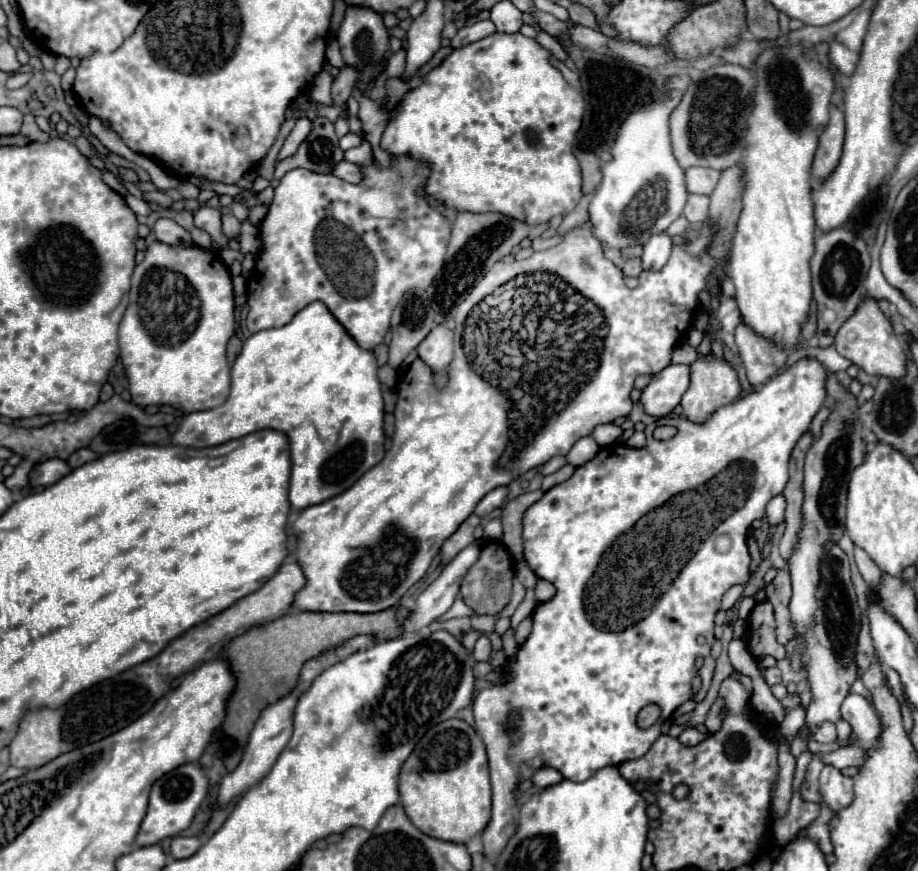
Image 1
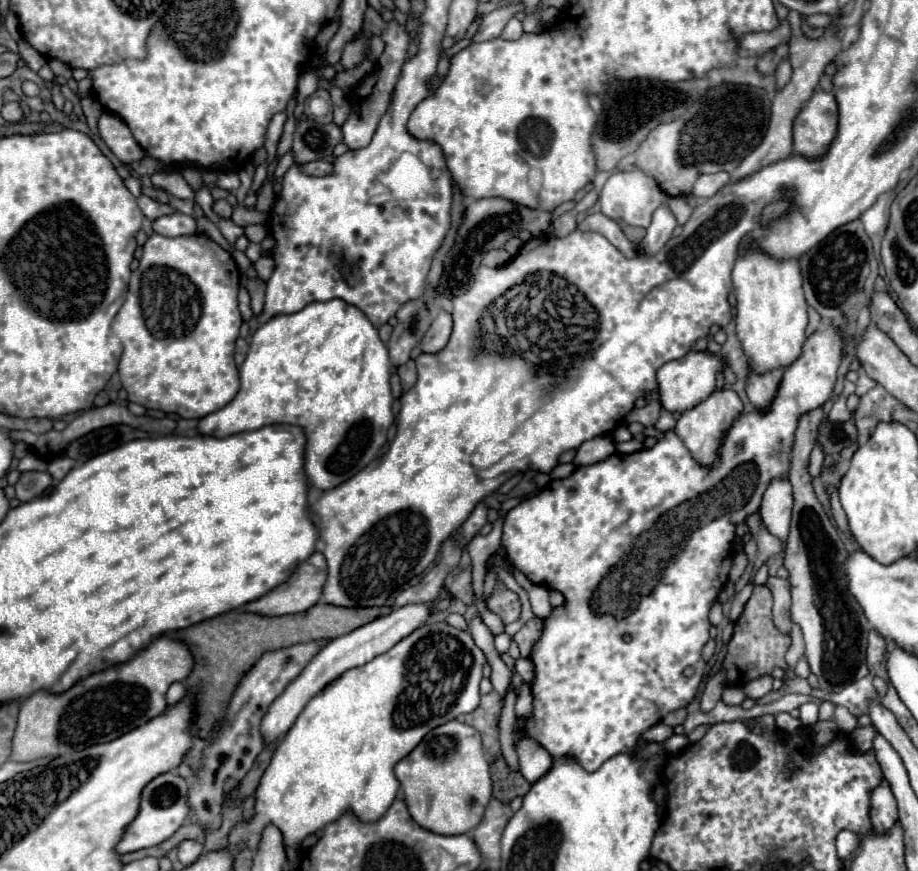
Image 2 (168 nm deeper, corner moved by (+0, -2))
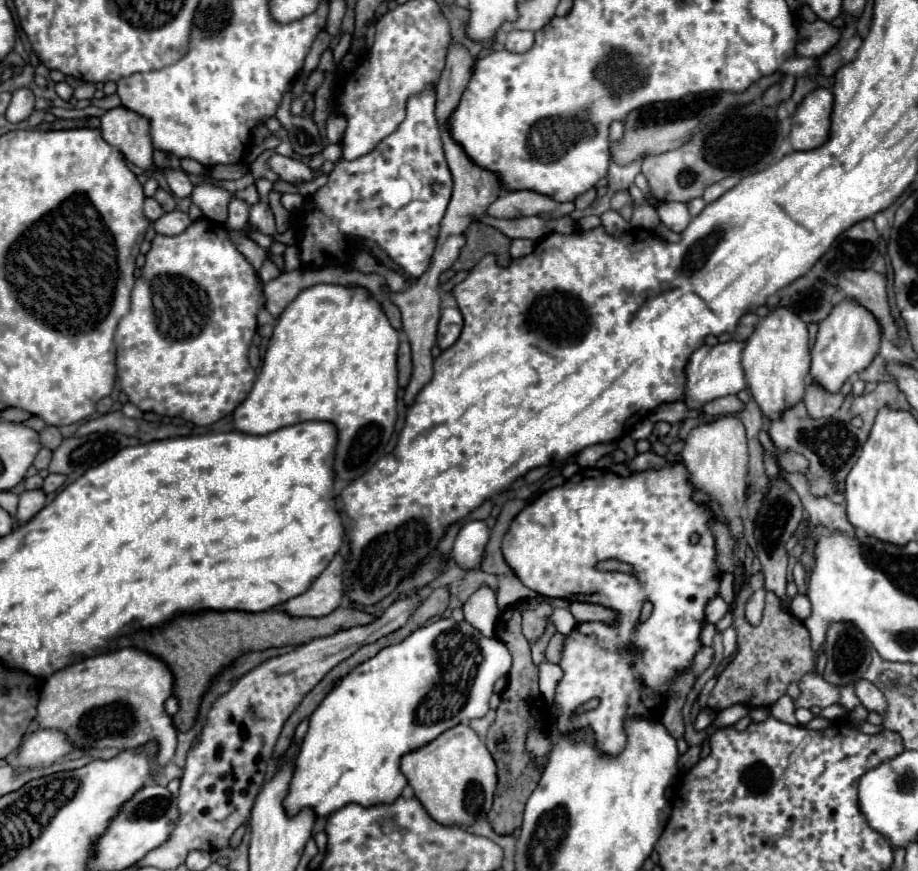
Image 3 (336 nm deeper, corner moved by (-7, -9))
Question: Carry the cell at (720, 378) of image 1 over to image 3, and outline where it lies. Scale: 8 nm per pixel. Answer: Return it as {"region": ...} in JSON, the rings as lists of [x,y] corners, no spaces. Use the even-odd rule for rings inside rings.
{"region":[[[724,415],[700,427],[694,427],[682,449],[682,461],[690,471],[690,481],[696,489],[708,493],[722,507],[724,517],[730,521],[730,531],[736,539],[742,537],[740,511],[744,507],[746,493],[746,473],[748,473],[748,447],[746,429],[738,415]]]}

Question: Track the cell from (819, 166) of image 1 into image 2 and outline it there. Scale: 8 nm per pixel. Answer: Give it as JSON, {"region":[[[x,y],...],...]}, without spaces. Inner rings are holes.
{"region":[[[817,90],[809,102],[801,108],[801,112],[797,114],[795,122],[793,122],[793,152],[807,156],[807,158],[817,158],[823,156],[829,148],[829,144],[833,142],[835,134],[837,134],[837,102],[835,96],[831,92],[825,90]]]}

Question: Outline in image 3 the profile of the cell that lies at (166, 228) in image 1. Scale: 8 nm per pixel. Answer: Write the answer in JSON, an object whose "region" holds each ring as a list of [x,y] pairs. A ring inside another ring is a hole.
{"region":[[[170,211],[162,215],[158,221],[154,221],[154,229],[160,235],[180,235],[190,225],[192,225],[192,219],[188,217],[188,213],[182,213],[182,211]]]}

